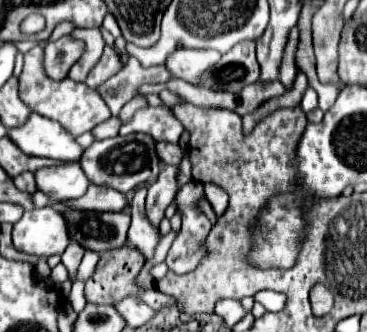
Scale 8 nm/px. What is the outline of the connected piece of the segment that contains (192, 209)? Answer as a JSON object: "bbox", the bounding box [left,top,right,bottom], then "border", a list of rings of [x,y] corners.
{"bbox":[167,180,211,274],"border":[[[195,180],[187,182],[177,192],[175,204],[181,214],[183,226],[181,226],[181,232],[177,234],[173,246],[167,254],[167,266],[175,274],[191,272],[207,256],[205,238],[209,234],[211,222],[197,204],[203,196],[205,196],[203,184],[195,182]]]}

